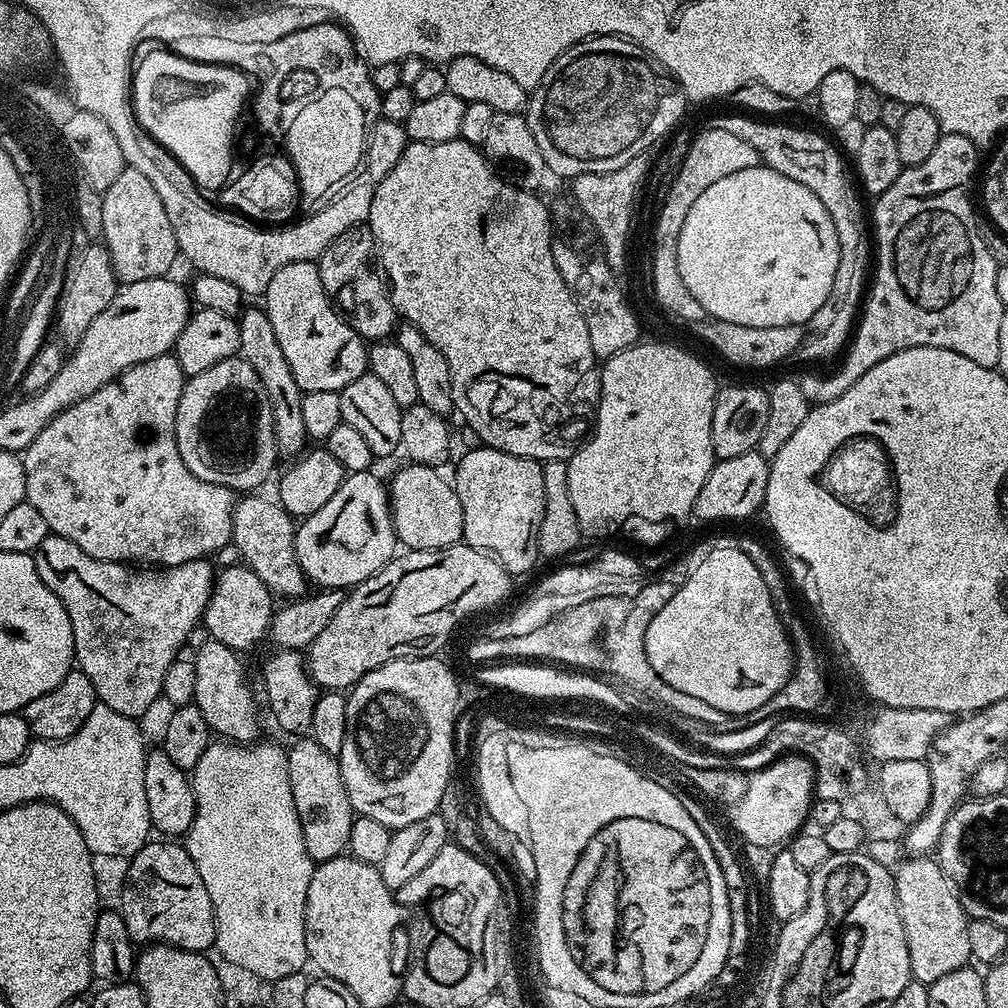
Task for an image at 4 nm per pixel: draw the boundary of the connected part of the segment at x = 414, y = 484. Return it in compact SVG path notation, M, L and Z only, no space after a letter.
M411 462L405 465L405 468L397 470L392 484L390 480L392 521L397 541L413 552L449 548L452 544L461 543L464 539L462 502L458 502L455 487L449 481L447 484L435 468Z

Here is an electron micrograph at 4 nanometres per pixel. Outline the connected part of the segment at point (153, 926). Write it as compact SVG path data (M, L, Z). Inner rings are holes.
M152 838L142 846L142 850L131 856L128 864L128 877L118 903L118 910L126 922L126 930L130 930L133 945L148 946L153 942L159 942L172 944L182 950L207 953L216 943L214 902L210 902L206 882L202 882L198 866L194 866L194 858L190 858L187 847L172 838Z

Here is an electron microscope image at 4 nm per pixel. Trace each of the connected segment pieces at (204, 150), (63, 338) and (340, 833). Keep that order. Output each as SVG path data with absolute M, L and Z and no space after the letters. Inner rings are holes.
M157 50L147 56L142 66L136 68L136 73L134 74L134 103L138 106L139 117L143 119L143 125L147 125L147 130L150 130L152 137L170 154L174 154L174 158L178 158L180 164L188 164L188 168L192 168L192 173L196 175L196 180L200 180L200 184L208 184L208 188L216 188L216 184L220 184L220 180L224 180L224 172L228 172L228 139L237 136L236 122L241 118L246 105L249 103L244 96L244 82L241 75L236 75L233 72L198 66L195 63L186 62L186 58L176 56L172 51Z
M88 242L77 256L76 253L69 255L68 263L64 266L64 281L54 317L55 331L60 331L59 343L75 346L82 334L86 334L90 322L94 322L94 318L98 318L98 314L102 314L102 310L106 310L106 306L114 302L117 291L116 271L103 243Z
M314 739L297 740L300 741L293 748L287 749L288 773L290 794L294 794L294 810L298 810L298 822L302 822L306 854L310 854L313 862L343 856L348 852L354 813L350 794L346 794L346 782L342 782L339 759L322 750Z

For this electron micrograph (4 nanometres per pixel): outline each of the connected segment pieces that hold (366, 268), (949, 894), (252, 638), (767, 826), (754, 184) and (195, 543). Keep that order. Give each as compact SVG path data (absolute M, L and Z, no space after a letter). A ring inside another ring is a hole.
M357 226L346 230L346 234L338 234L318 261L324 293L332 299L348 325L368 342L389 339L398 327L396 307L392 304L389 289L373 264L375 252L376 240L371 230L367 226Z
M931 855L912 856L900 869L895 869L894 879L912 979L930 985L938 982L938 978L965 967L972 960L968 937L970 917L960 904L960 893L940 869L939 859Z
M235 562L224 573L215 577L212 585L212 597L202 617L203 627L208 627L207 635L211 639L230 646L237 654L244 654L247 648L256 644L256 623L271 621L274 611L274 597L268 588L254 574L254 570L243 563Z
M789 754L768 764L762 772L764 776L756 776L756 784L746 786L739 793L732 824L746 843L756 848L775 849L780 846L775 844L791 841L805 827L814 799L814 769L808 757Z
M767 166L739 170L737 173L729 174L726 178L718 178L707 185L698 200L691 206L685 226L682 227L681 238L678 240L678 269L690 294L698 300L699 305L711 319L738 322L739 326L744 327L807 325L808 320L817 313L818 308L830 294L834 270L838 267L838 258L838 235L835 233L830 214L826 214L826 206L822 206L822 202L818 202L815 194L806 190L802 182L794 182L794 178L786 178L786 174L778 174Z
M175 355L150 358L138 366L127 368L106 386L94 390L94 394L74 402L69 408L59 412L42 429L38 438L34 438L34 442L30 442L30 446L22 453L24 473L26 474L24 498L27 504L34 506L34 510L38 510L38 514L42 514L51 535L61 536L74 542L74 546L78 546L78 550L86 550L86 554L90 554L90 558L135 562L140 566L163 566L165 568L173 568L182 562L191 560L203 560L211 557L211 552L216 552L219 548L229 547L232 544L232 511L236 508L237 501L233 489L198 478L188 469L186 462L182 462L182 454L178 454L176 415L178 414L178 398L182 398L185 379L182 366L178 366Z

